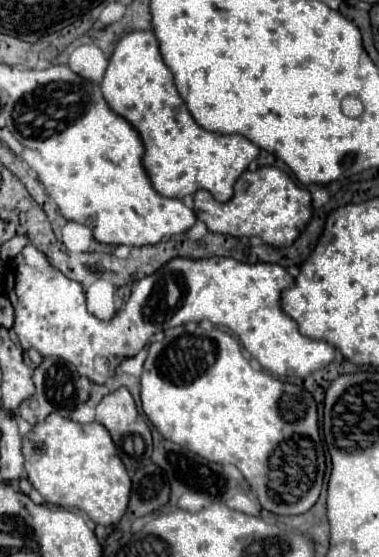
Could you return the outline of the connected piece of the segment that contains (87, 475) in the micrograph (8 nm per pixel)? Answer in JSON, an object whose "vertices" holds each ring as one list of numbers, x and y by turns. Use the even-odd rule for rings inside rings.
{"vertices":[[52,413,42,425,32,427,32,431,22,437,22,453,26,459,26,477,46,503,80,509,96,525,104,527,116,525,124,517,132,481,104,425,82,425]]}

